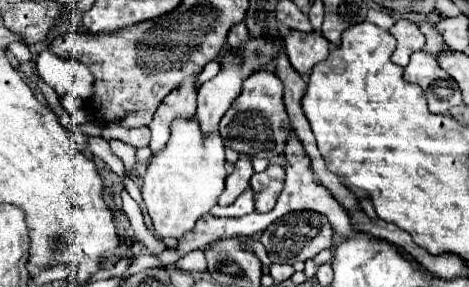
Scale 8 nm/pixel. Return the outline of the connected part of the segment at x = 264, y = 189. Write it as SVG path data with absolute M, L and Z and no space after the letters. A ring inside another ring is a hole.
M270 164L264 172L250 178L250 188L254 192L256 212L270 212L284 186L284 168Z

